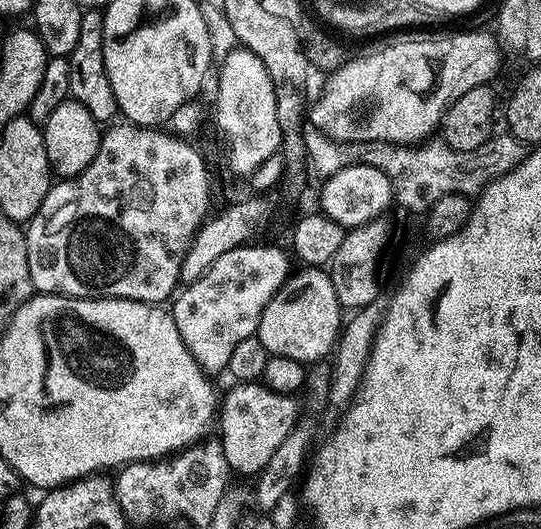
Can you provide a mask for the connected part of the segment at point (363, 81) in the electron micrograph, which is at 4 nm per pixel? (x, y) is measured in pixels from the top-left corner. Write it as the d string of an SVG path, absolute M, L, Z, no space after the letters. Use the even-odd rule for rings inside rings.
M451 32L448 36L431 36L428 40L399 40L364 56L352 55L332 71L319 97L309 108L310 127L321 130L338 144L399 144L415 146L426 141L431 131L438 129L443 115L454 100L468 90L491 84L499 72L501 44L487 32Z

